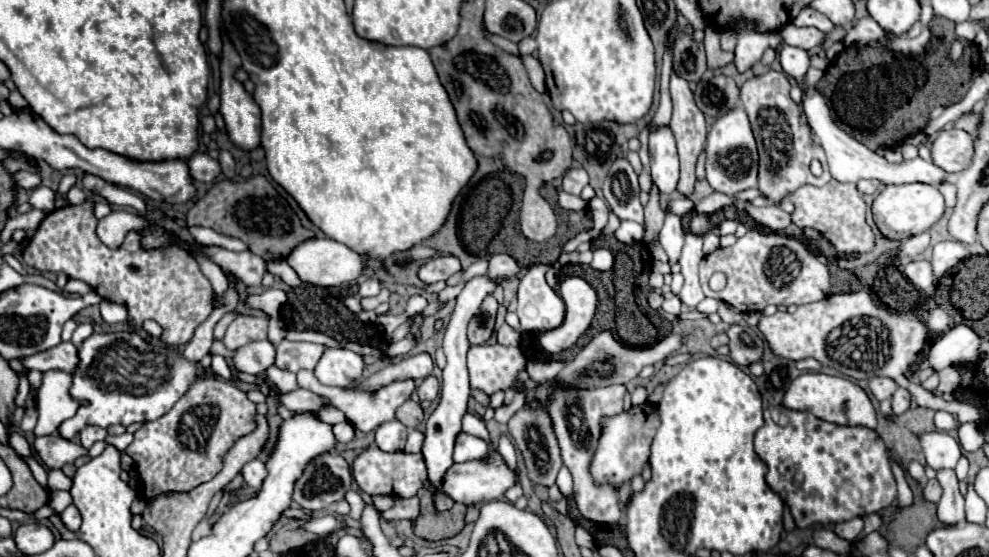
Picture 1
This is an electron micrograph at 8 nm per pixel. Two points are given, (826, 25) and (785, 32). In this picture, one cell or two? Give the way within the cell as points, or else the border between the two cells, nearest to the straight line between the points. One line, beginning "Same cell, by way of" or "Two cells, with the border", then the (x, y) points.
Two cells, with the border (794, 22), (794, 25), (797, 25), (799, 28), (805, 26), (814, 26), (815, 28), (818, 28), (820, 31), (822, 31), (822, 33), (828, 35)

